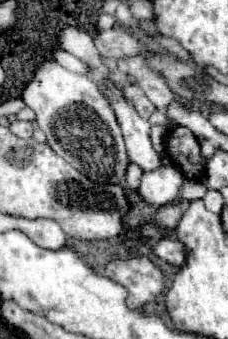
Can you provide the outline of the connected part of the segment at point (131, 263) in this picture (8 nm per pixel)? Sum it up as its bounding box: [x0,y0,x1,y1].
[103,256,163,308]

